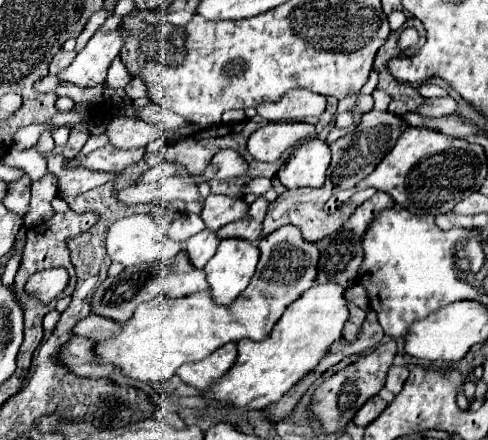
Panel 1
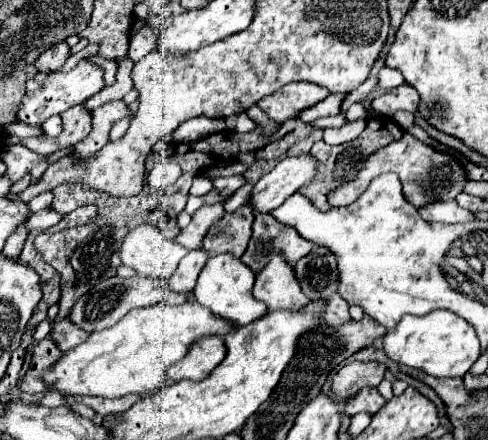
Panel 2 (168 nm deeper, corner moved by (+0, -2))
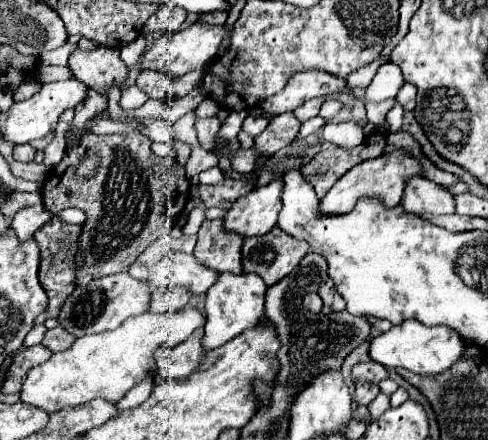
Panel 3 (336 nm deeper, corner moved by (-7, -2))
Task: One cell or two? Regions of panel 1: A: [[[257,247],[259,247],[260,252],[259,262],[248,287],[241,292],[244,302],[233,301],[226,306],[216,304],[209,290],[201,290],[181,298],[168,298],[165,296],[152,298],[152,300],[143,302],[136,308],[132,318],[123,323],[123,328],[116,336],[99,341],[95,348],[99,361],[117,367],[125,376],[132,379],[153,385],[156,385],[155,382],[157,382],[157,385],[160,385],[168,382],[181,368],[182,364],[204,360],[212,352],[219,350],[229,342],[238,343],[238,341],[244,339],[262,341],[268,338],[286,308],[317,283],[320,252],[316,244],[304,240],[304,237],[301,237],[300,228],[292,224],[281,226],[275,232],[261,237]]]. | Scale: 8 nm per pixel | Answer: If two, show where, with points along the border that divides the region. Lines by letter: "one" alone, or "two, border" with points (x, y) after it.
A: one

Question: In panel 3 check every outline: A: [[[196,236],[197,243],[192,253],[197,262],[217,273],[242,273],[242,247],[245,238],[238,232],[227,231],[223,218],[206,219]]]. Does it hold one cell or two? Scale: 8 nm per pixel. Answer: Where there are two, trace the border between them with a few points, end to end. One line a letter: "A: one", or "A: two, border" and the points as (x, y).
A: one

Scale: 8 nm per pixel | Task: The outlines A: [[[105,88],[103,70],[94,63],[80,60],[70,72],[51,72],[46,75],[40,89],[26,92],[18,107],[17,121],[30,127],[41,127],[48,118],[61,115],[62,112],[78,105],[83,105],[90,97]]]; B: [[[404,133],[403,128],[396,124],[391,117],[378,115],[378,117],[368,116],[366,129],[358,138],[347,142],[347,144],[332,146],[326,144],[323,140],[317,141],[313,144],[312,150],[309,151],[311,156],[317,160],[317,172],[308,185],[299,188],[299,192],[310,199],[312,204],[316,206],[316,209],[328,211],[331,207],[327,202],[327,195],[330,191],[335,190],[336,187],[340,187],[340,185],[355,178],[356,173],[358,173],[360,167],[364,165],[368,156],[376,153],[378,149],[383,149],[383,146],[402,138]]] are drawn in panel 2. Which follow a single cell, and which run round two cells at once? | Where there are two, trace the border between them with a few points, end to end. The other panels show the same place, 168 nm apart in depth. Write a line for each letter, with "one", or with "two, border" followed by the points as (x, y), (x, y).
A: one
B: one

